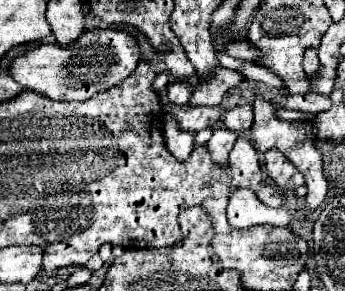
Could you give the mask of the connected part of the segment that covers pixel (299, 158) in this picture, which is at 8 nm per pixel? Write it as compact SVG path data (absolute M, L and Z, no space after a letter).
M255 93L255 103L253 103L253 109L255 109L255 123L251 127L251 141L255 145L255 149L259 153L265 153L269 149L279 149L293 165L297 165L297 169L305 175L305 185L309 189L307 197L305 197L305 203L309 205L309 209L317 209L325 195L327 195L327 187L325 187L325 175L321 171L321 153L317 149L317 135L313 133L313 129L309 129L309 125L305 123L291 123L291 121L281 121L275 113L277 113L277 107L265 99L261 93Z

